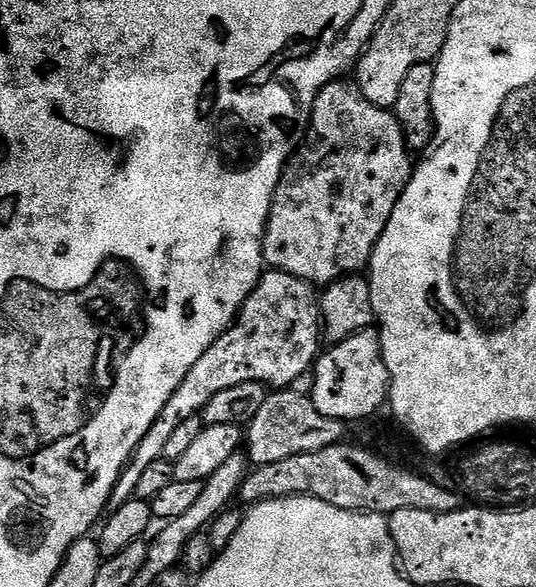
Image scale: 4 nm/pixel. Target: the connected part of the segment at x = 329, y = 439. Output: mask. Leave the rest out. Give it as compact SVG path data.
M276 389L269 394L266 405L258 409L258 413L250 420L247 427L247 454L256 467L261 467L270 465L274 461L282 461L282 457L294 457L298 453L326 449L341 442L345 438L346 423L342 419L326 417L313 405L307 395L299 395L291 389Z

